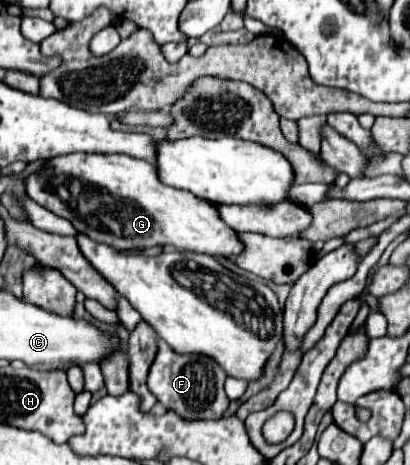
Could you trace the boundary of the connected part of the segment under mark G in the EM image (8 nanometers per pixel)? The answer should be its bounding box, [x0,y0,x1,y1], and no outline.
[24,152,242,256]

